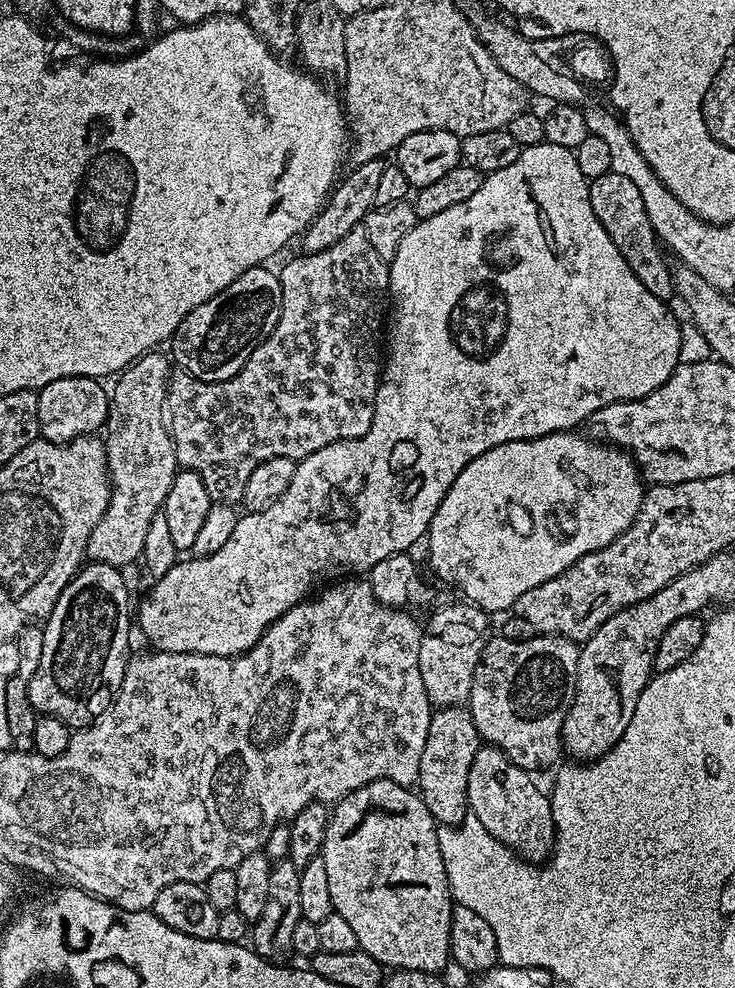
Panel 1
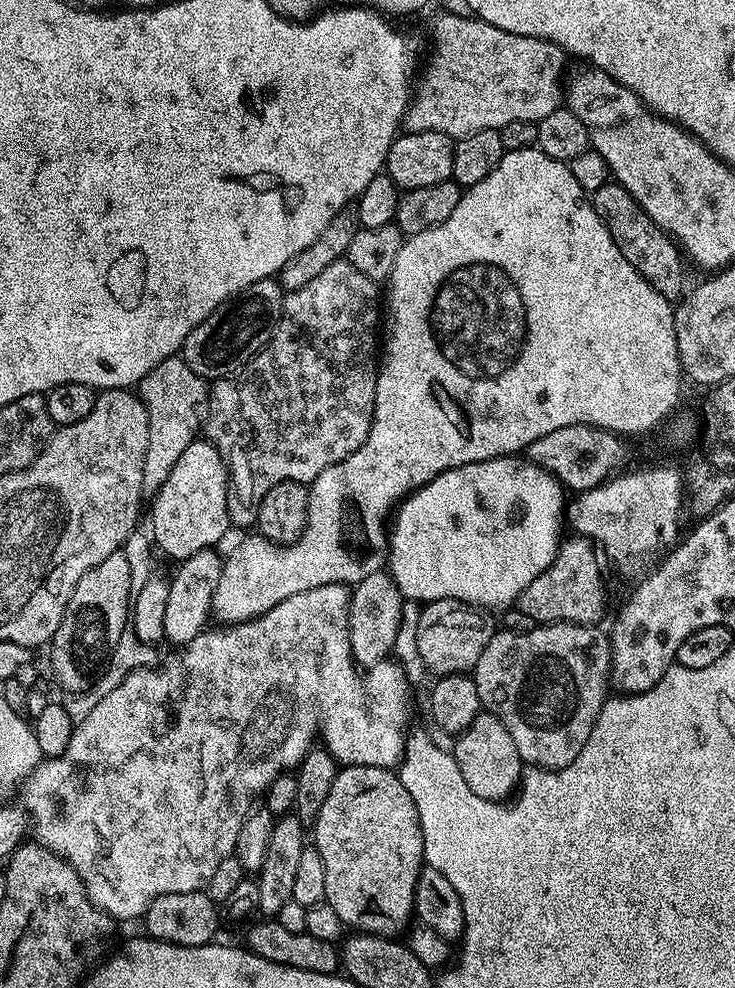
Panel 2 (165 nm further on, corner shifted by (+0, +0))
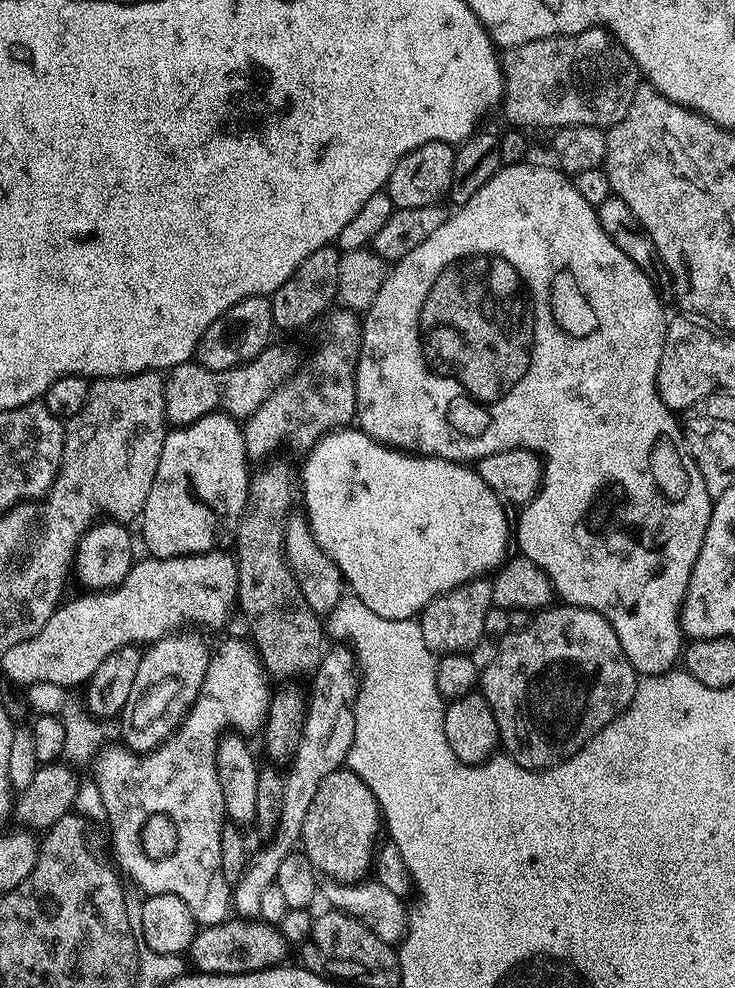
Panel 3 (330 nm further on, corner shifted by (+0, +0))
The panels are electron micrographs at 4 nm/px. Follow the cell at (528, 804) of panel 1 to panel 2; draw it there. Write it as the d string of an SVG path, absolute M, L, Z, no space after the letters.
M482 710L455 740L456 745L451 745L450 751L456 758L458 770L462 770L466 786L470 786L478 798L504 802L517 791L522 775L522 761L514 746L514 738L510 738L510 730L502 726L499 718Z

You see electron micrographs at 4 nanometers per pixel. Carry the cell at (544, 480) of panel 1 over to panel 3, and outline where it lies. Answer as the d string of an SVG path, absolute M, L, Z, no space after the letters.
M349 426L334 432L319 441L306 456L304 464L304 504L306 515L320 543L320 548L326 553L333 564L340 569L341 577L346 581L351 595L357 596L374 614L382 614L382 618L391 620L410 620L424 611L431 600L437 600L444 592L460 588L471 580L492 574L505 563L510 548L510 520L504 513L505 501L496 495L496 491L480 477L475 467L455 460L439 460L433 456L409 454L403 450L389 448L387 444L380 444L376 440L361 432L359 427Z

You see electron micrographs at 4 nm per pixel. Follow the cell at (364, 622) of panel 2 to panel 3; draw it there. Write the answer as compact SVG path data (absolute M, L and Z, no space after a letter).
M336 646L325 652L320 669L314 673L311 680L312 696L310 692L307 697L308 713L302 730L302 742L298 742L298 754L286 768L284 802L280 822L272 838L274 840L269 839L259 852L250 856L244 876L231 889L232 908L240 918L259 917L262 893L266 891L266 886L276 883L282 858L286 858L286 854L290 854L301 843L300 835L306 822L306 810L310 810L310 802L314 802L314 794L318 786L322 786L322 778L345 767L348 751L354 742L358 664L353 653L344 646Z

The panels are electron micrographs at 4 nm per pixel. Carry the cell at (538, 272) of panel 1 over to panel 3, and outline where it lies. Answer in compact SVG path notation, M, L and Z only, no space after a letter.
M528 163L504 164L494 174L494 178L490 178L490 182L486 182L486 186L482 186L482 190L478 190L478 194L474 194L474 198L470 198L470 202L459 205L455 209L456 212L452 212L448 220L442 222L442 226L438 226L438 230L434 230L434 234L430 234L430 238L426 238L426 242L418 242L418 246L414 246L414 250L410 250L410 254L406 254L406 258L395 261L389 267L388 276L382 282L382 290L378 290L378 298L374 298L374 302L362 316L360 357L356 367L356 420L360 431L367 434L371 440L409 454L433 456L439 460L479 462L490 454L498 454L502 450L514 450L515 448L528 448L531 452L539 454L544 461L544 479L534 499L529 504L523 505L521 512L524 513L521 514L520 521L517 524L515 521L514 524L514 544L515 547L516 544L520 547L519 555L544 569L552 582L555 595L559 599L561 596L564 599L561 601L565 605L594 610L598 614L602 614L602 618L606 618L606 622L610 622L610 626L614 626L614 634L618 634L618 642L622 646L622 650L626 650L626 658L630 658L637 674L641 677L661 676L663 672L673 671L682 656L680 608L684 604L684 595L688 589L690 574L694 570L694 562L698 558L698 554L702 550L702 542L706 538L714 497L706 490L706 482L702 478L694 458L688 453L688 444L684 441L684 430L677 413L668 408L666 402L662 402L656 389L658 366L664 349L664 335L668 329L664 308L660 305L659 294L656 293L657 285L651 276L647 276L638 265L630 262L630 258L626 258L626 254L622 254L622 250L618 250L618 246L614 246L614 242L606 234L606 230L602 230L602 222L598 218L596 208L590 202L586 202L586 198L582 198L582 194L578 194L578 190L574 190L571 179L561 172L559 167L547 168L544 164Z

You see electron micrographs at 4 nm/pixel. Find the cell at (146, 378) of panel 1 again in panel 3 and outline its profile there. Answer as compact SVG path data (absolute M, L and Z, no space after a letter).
M269 346L247 364L230 370L210 370L199 362L179 364L164 376L164 418L169 425L183 426L198 422L211 412L223 412L233 418L247 418L256 412L272 391L294 370L292 356L277 346Z

